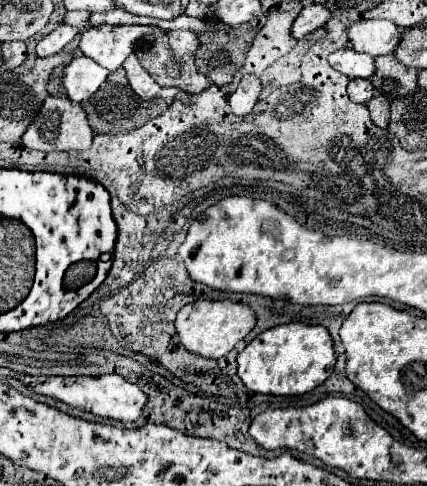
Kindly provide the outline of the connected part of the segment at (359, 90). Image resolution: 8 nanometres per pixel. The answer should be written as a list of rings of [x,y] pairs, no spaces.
[[[350,80],[348,84],[348,96],[356,104],[368,104],[374,96],[374,86],[370,80]]]

